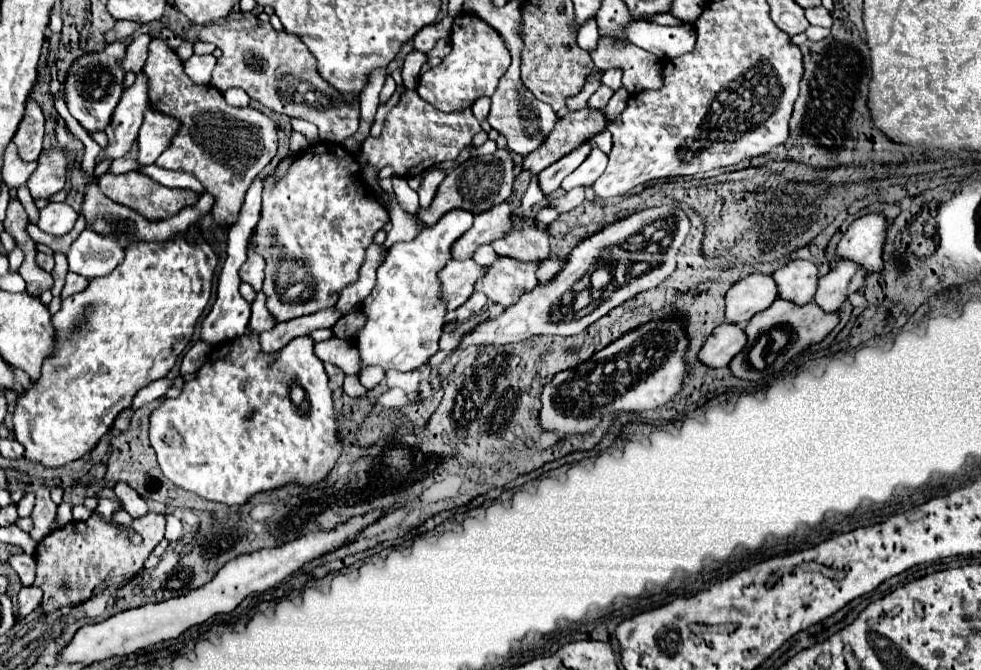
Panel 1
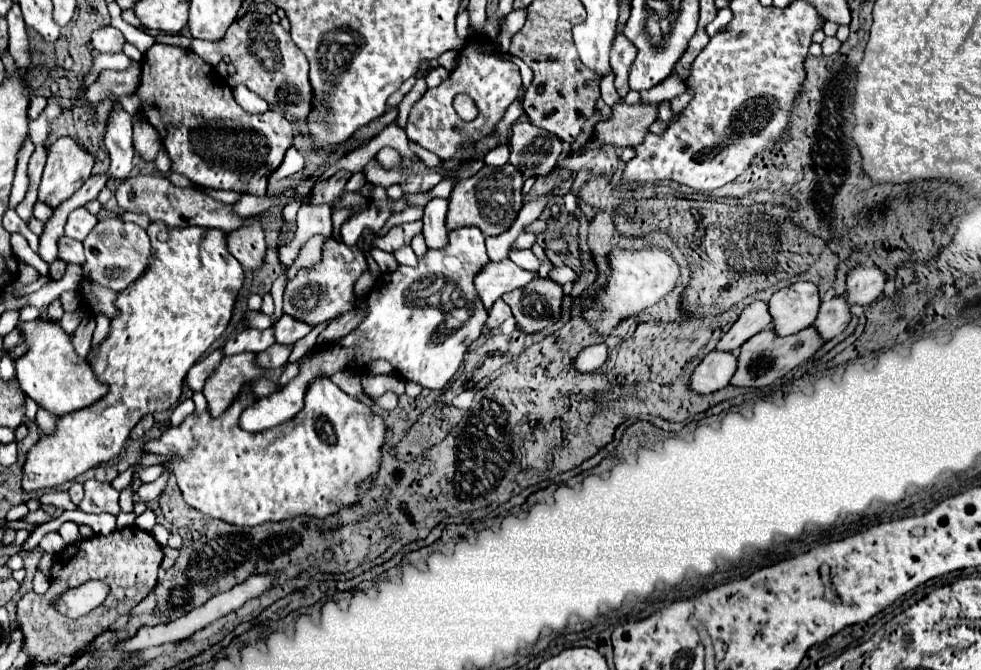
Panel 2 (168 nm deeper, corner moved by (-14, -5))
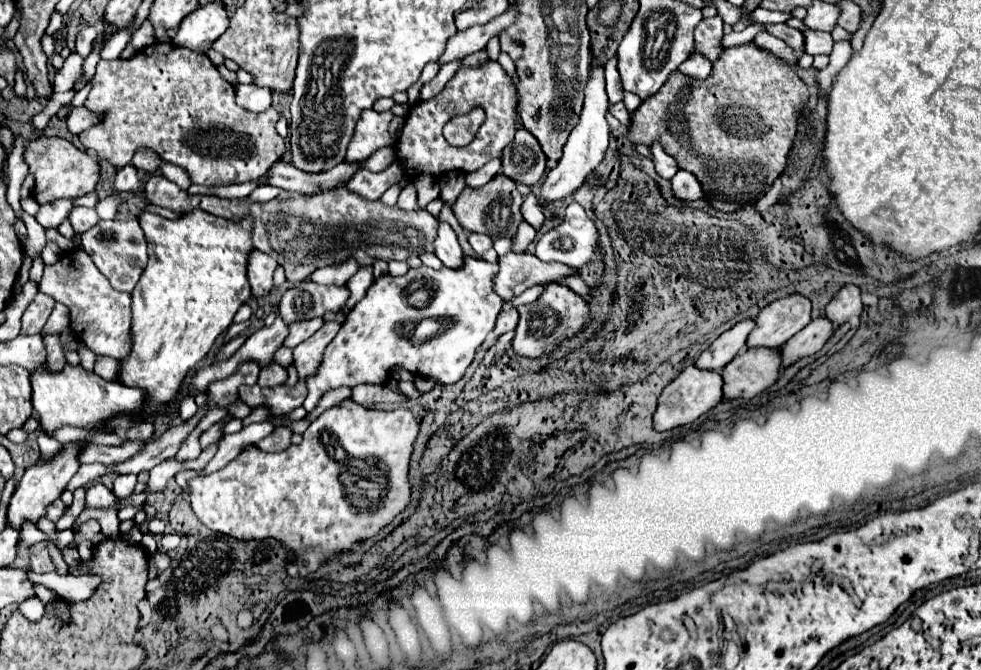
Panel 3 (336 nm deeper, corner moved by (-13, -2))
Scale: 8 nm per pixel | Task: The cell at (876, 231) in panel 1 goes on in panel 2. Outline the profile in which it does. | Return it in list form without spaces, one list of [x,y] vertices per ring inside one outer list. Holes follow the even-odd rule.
[[[858,266],[848,274],[846,300],[850,306],[872,304],[882,294],[884,284],[886,284],[886,276],[884,272],[880,272],[880,268]]]

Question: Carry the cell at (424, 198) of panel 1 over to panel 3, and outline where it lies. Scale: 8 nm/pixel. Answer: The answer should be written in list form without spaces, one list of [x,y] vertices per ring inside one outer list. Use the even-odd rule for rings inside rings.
[[[441,219],[437,225],[437,235],[433,239],[433,247],[435,247],[435,255],[443,261],[443,265],[453,267],[453,269],[463,265],[463,251],[457,241],[457,235],[451,229],[451,225]]]

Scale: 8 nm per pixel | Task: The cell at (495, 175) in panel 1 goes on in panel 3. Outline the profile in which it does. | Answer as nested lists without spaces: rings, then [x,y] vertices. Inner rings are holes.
[[[499,173],[483,187],[465,187],[453,205],[453,215],[467,231],[485,233],[491,239],[513,237],[517,233],[517,225],[523,219],[519,211],[521,203],[523,203],[523,195],[517,191],[515,181],[511,181],[511,177],[507,177],[505,173]]]

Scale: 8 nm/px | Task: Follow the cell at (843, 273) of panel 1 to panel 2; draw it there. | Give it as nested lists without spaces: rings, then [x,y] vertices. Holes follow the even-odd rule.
[[[834,296],[822,302],[818,318],[814,320],[814,328],[824,342],[838,336],[850,322],[850,306],[844,296]]]

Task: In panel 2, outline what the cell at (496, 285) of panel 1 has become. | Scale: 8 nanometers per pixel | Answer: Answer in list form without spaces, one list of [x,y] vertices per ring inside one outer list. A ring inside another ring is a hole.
[[[534,278],[532,284],[504,294],[504,302],[512,308],[516,326],[524,334],[536,334],[552,326],[562,316],[562,286],[552,280]]]

